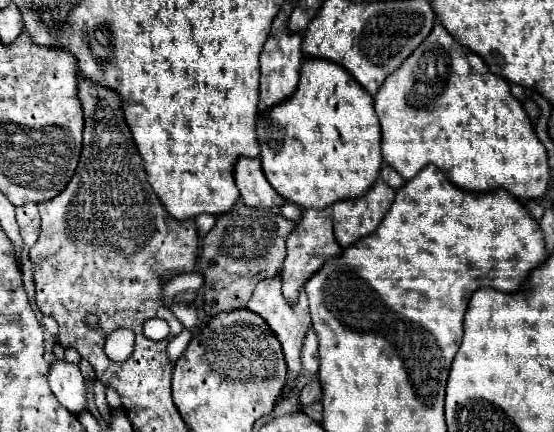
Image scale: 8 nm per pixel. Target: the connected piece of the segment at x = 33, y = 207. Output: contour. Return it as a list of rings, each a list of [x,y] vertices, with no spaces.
[[[26,203],[22,207],[16,207],[16,219],[20,225],[20,235],[22,241],[32,247],[38,239],[38,231],[40,231],[40,213],[38,213],[38,205],[36,203]]]

